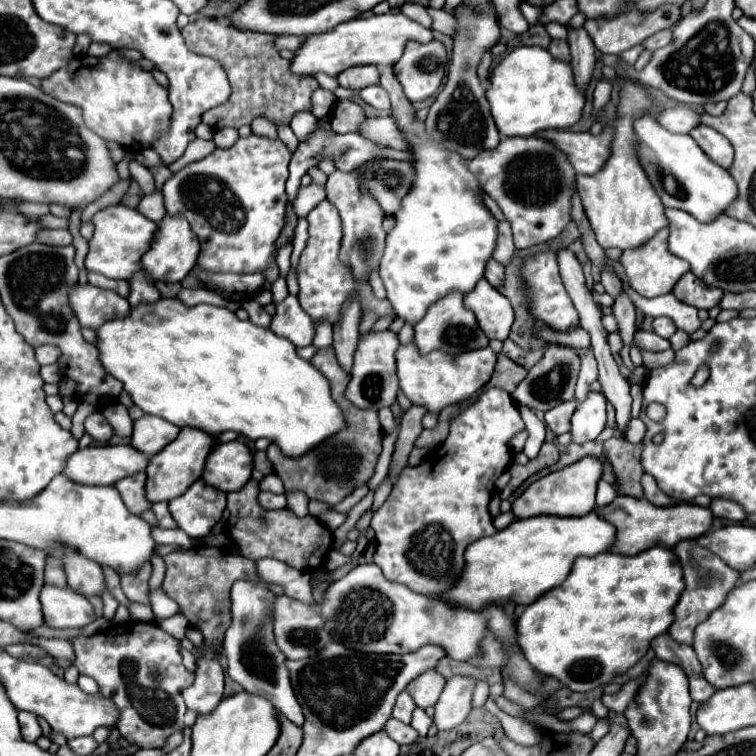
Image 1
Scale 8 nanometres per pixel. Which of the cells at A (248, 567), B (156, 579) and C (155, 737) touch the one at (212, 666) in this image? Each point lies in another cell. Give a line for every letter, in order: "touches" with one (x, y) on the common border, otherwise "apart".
A: touches (212, 647)
B: apart
C: touches (184, 689)

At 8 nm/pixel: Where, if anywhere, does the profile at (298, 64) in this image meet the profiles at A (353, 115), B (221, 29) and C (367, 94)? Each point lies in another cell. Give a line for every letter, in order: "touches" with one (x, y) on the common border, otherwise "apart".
A: apart
B: touches (298, 73)
C: apart

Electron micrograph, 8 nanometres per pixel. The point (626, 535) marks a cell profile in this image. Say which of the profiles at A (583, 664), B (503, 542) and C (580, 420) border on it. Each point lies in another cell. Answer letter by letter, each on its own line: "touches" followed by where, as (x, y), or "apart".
A: touches (642, 551)
B: touches (612, 524)
C: apart

